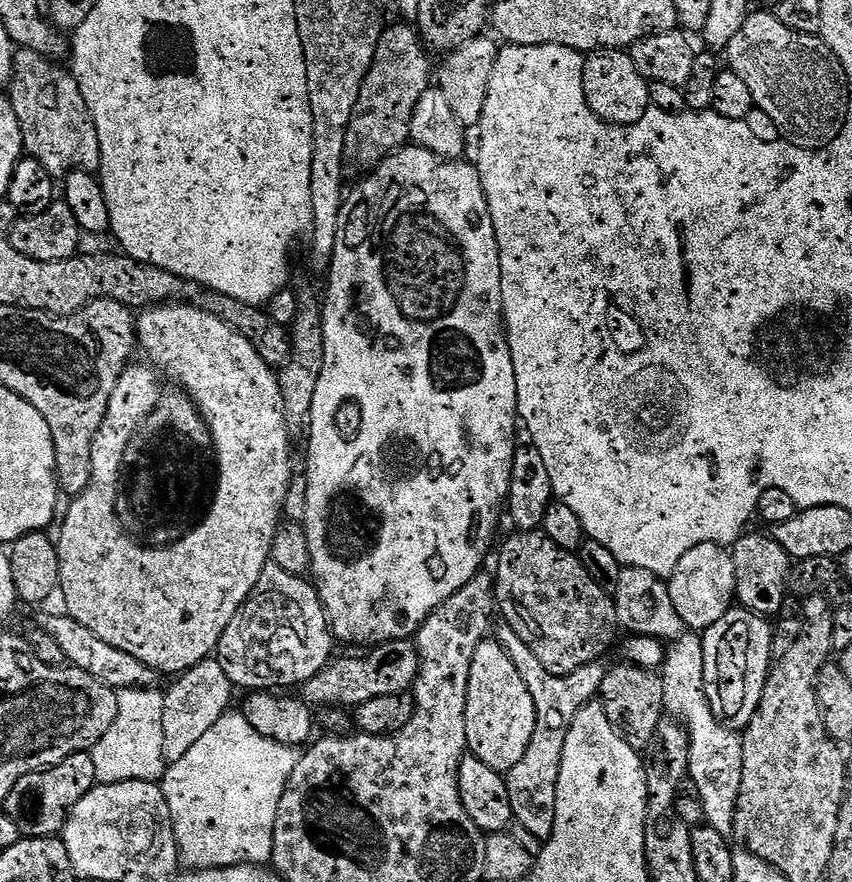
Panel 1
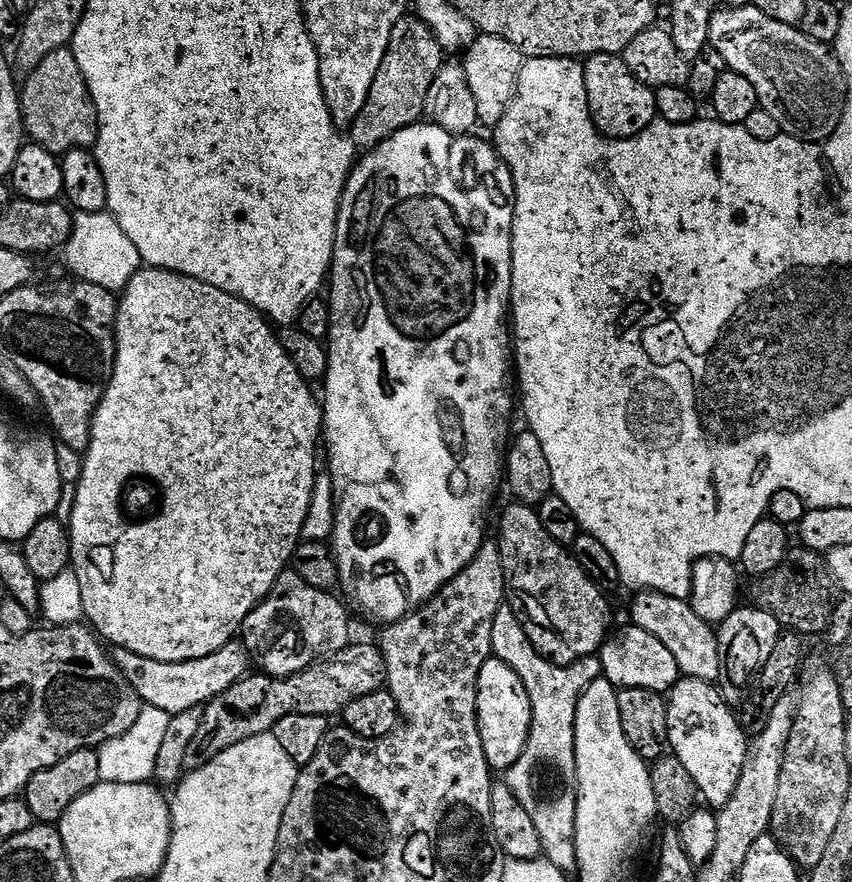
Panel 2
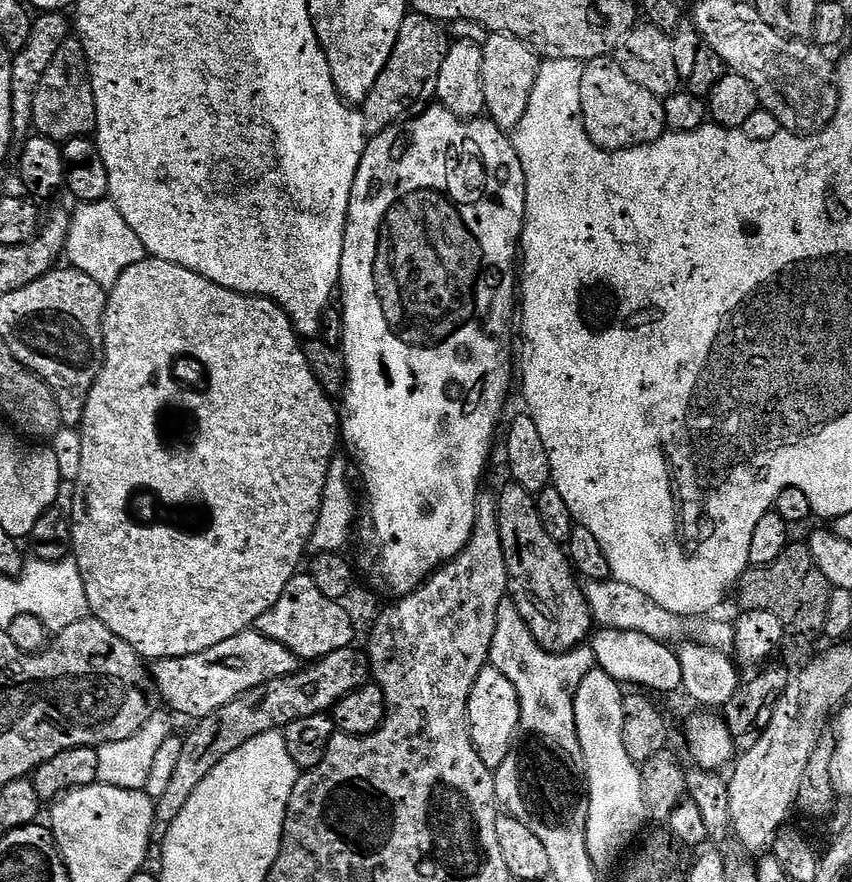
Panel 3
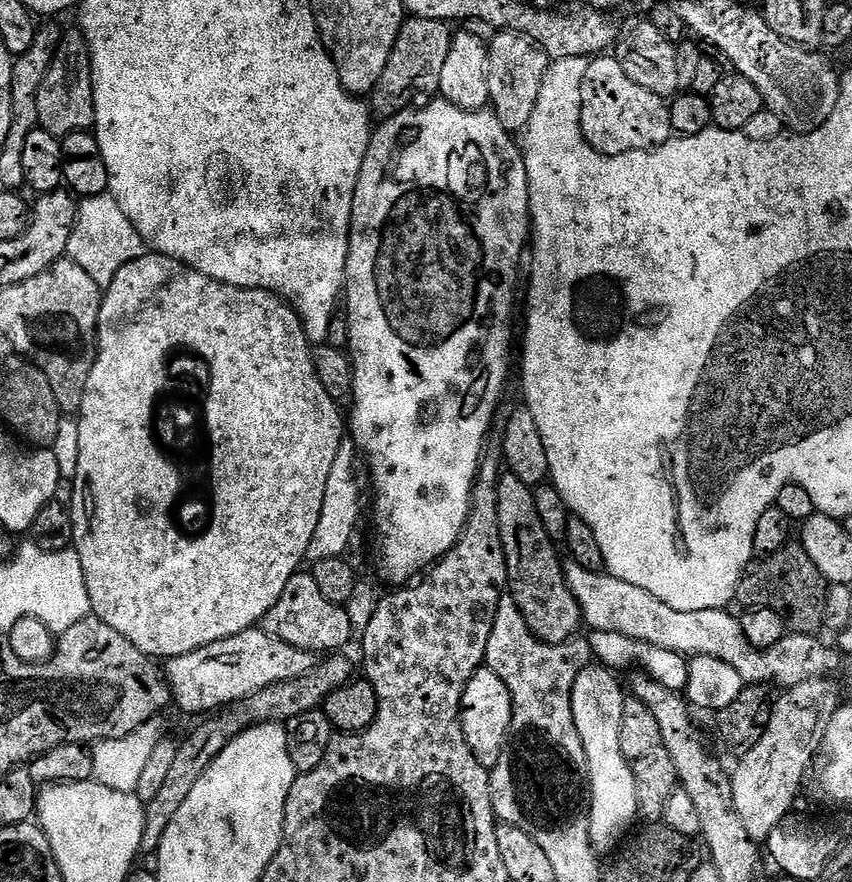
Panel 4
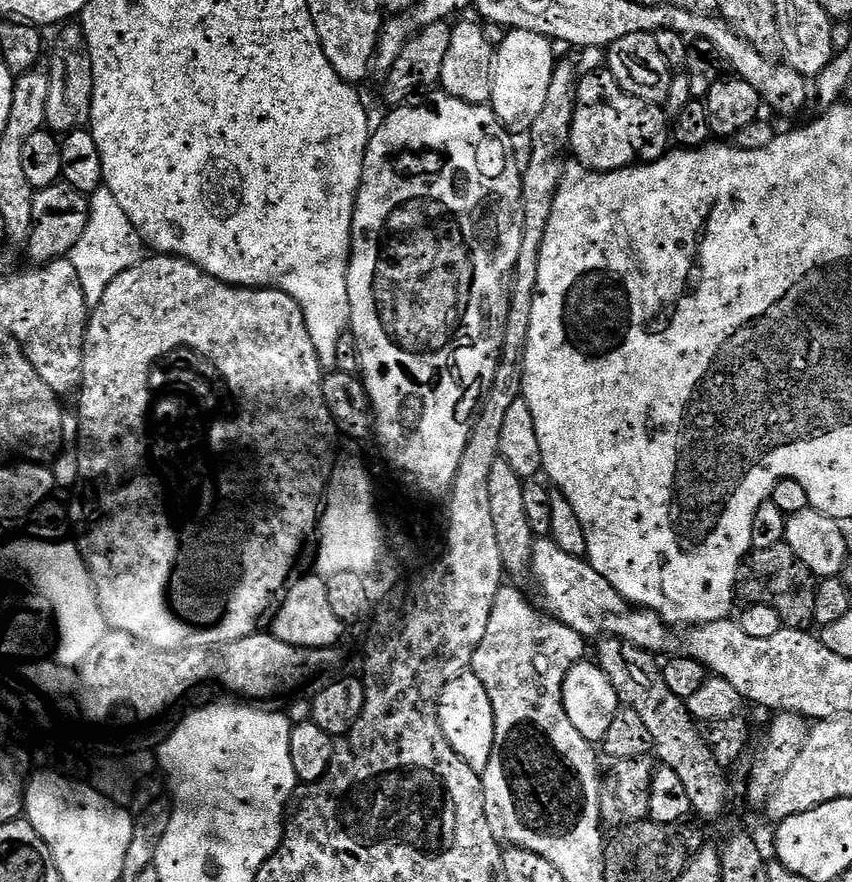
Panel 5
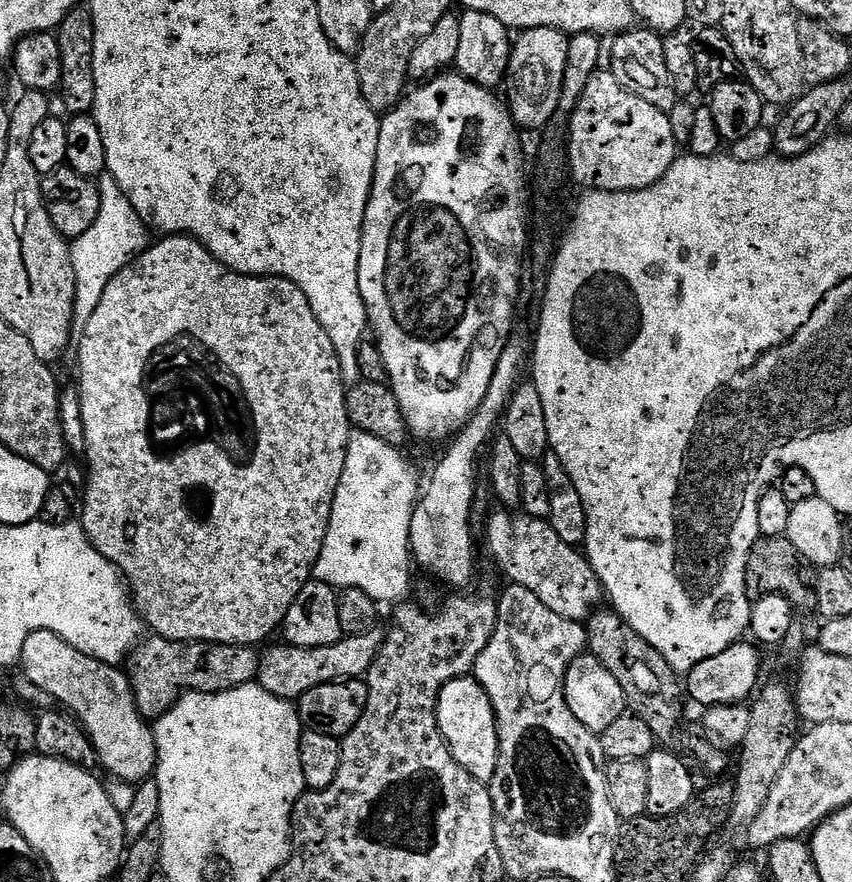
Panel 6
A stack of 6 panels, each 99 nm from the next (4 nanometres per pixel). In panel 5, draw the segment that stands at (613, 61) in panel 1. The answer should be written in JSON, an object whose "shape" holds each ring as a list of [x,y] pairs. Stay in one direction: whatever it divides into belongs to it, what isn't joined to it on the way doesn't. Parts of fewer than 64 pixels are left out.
{"shape":[[[604,70],[581,75],[580,87],[576,89],[576,113],[572,119],[571,155],[576,156],[592,172],[617,172],[620,168],[635,165],[637,161],[651,162],[660,159],[670,148],[670,120],[663,107],[648,104],[642,98],[634,98],[622,90],[614,74]]]}

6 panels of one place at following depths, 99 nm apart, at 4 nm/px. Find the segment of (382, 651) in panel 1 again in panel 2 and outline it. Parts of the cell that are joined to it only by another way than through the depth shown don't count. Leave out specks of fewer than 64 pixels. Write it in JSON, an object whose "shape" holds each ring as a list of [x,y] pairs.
{"shape":[[[352,642],[349,643],[347,648],[336,653],[335,656],[314,663],[306,670],[302,670],[293,676],[281,678],[263,674],[255,675],[245,675],[244,679],[234,686],[230,686],[230,690],[226,690],[220,696],[216,696],[203,705],[204,717],[198,726],[198,734],[194,734],[194,742],[190,742],[190,746],[186,746],[185,769],[200,768],[207,760],[212,760],[213,757],[220,754],[222,750],[226,750],[238,742],[244,742],[246,738],[254,738],[263,732],[271,732],[275,724],[290,714],[339,717],[344,708],[350,706],[350,702],[354,702],[354,698],[366,698],[366,694],[381,691],[385,687],[388,671],[386,670],[384,655],[380,653],[380,649],[375,643],[356,644],[356,642]]]}

